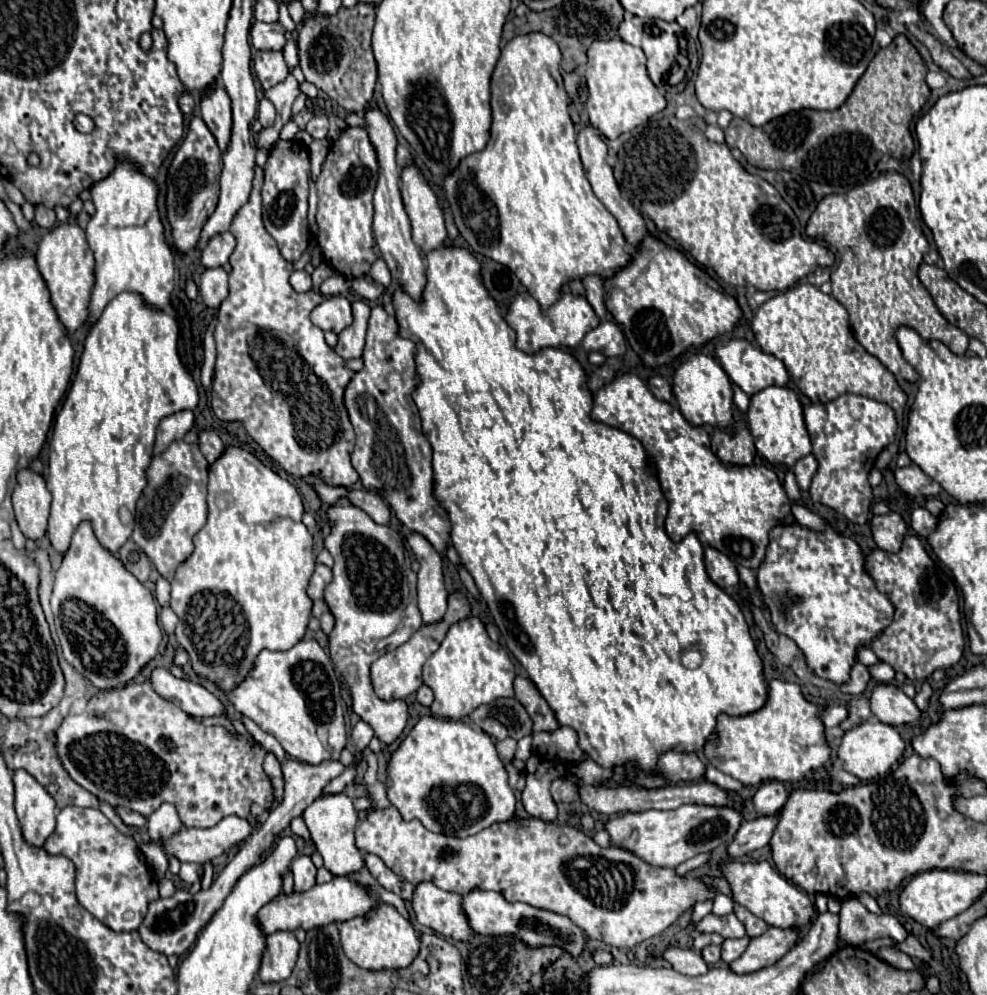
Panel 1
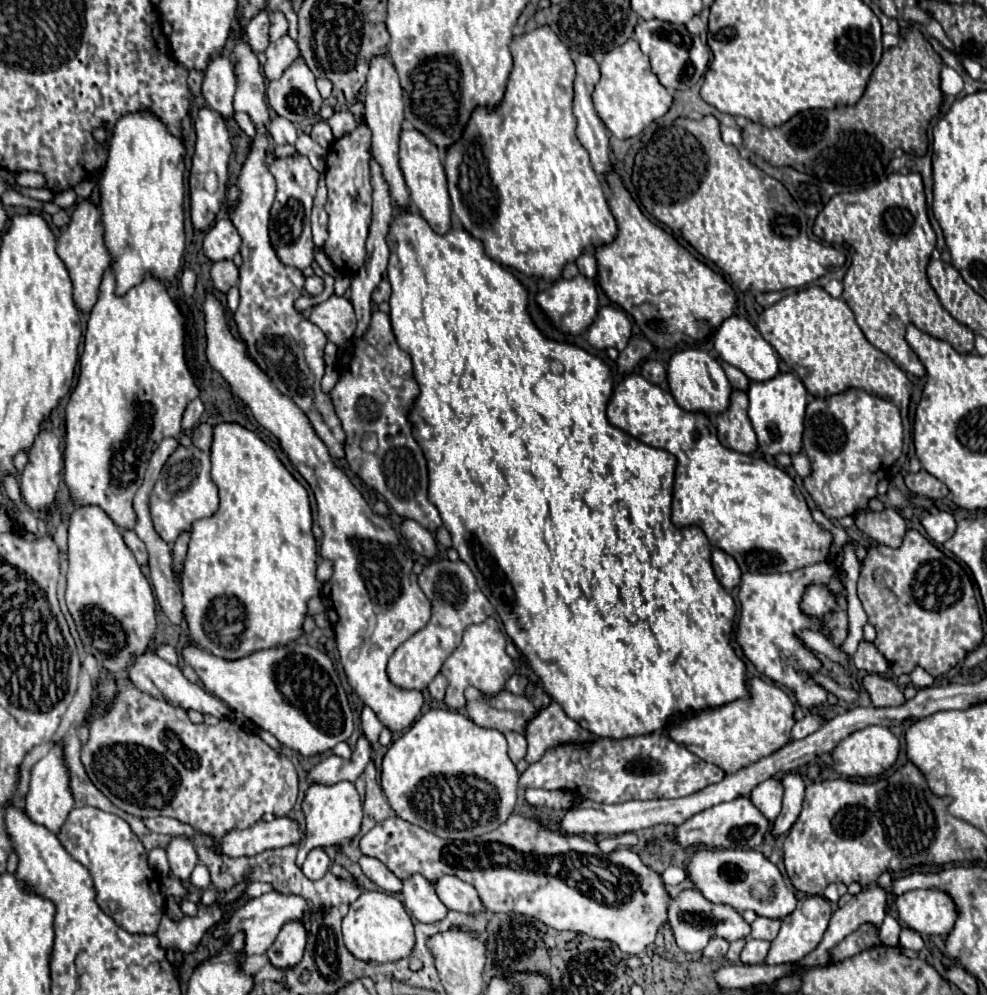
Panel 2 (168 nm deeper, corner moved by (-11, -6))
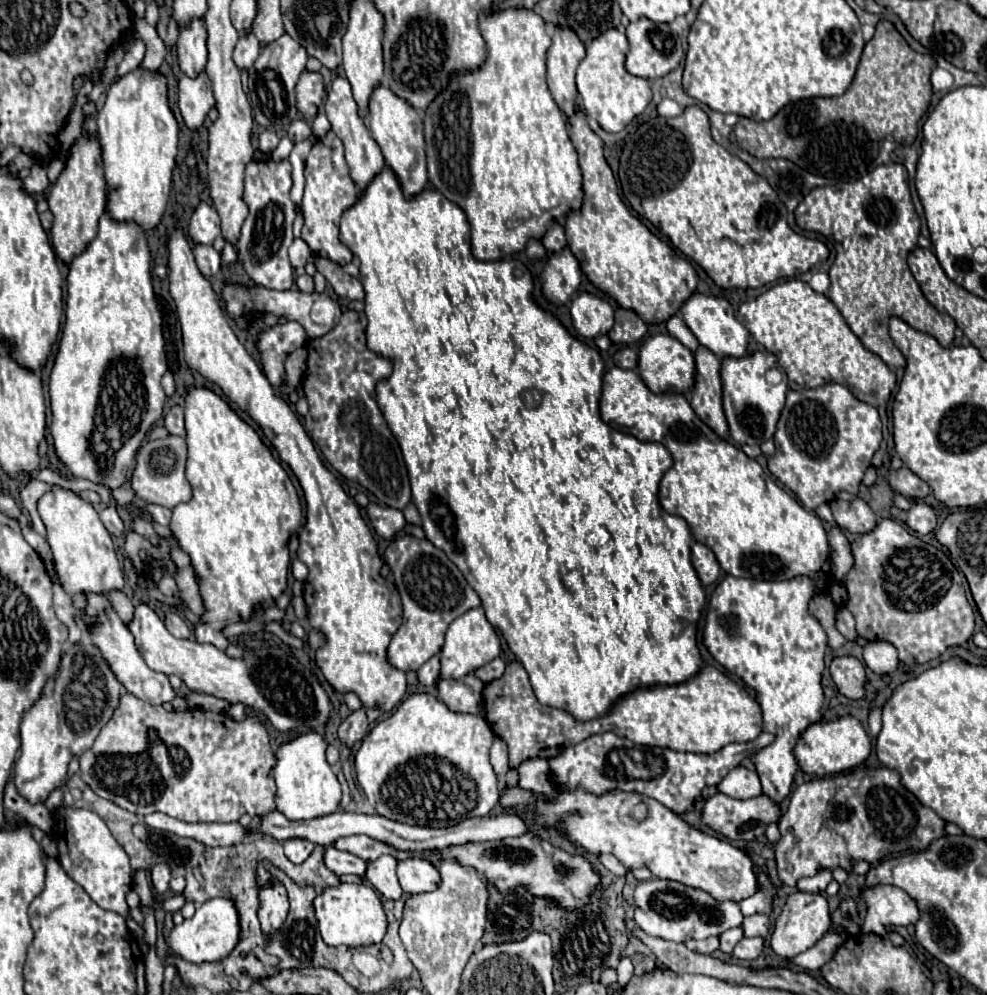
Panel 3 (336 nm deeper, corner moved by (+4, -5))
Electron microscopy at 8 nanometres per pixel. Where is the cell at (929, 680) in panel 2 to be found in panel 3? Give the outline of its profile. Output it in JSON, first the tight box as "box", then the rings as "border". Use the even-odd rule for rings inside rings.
{"box":[863,641,899,673],"border":[[[871,641],[863,649],[863,659],[865,665],[873,673],[893,673],[899,669],[899,659],[897,659],[897,649],[887,643],[887,641]]]}

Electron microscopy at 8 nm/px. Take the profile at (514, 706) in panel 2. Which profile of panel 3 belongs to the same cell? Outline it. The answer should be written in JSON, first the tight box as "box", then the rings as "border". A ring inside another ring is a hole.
{"box":[437,673,483,717],"border":[[[469,673],[465,679],[437,679],[439,699],[457,713],[473,713],[483,717],[481,691],[483,683]]]}

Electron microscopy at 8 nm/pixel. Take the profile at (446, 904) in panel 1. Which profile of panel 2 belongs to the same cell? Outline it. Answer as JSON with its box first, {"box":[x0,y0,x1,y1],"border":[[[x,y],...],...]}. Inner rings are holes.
{"box":[402,874,448,924],"border":[[[414,874],[412,878],[404,880],[402,896],[404,896],[404,906],[412,912],[412,916],[416,916],[424,924],[440,922],[448,914],[448,908],[436,896],[432,882],[428,882],[420,874]]]}

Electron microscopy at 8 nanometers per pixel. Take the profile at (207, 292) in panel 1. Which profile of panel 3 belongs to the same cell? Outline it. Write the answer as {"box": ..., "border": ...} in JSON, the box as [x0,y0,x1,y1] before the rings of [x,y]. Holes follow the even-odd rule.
{"box":[193,245,221,277],"border":[[[193,245],[193,255],[199,265],[199,271],[205,277],[217,275],[217,271],[221,267],[221,255],[211,245]]]}

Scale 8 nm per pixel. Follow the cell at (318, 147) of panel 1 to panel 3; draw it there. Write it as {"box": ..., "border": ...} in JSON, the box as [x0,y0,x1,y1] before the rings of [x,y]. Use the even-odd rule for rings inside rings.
{"box":[289,239,313,269],"border":[[[295,239],[293,245],[289,247],[289,261],[295,269],[303,269],[307,261],[311,261],[313,251],[309,249],[309,245],[303,239]]]}

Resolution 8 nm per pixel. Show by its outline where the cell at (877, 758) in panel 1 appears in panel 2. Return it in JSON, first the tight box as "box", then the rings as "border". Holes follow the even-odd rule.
{"box":[834,726,900,778],"border":[[[868,726],[864,730],[858,730],[854,734],[850,734],[846,740],[842,740],[836,748],[834,748],[834,768],[836,772],[840,772],[842,776],[848,778],[874,778],[884,774],[900,756],[900,740],[882,726]]]}

